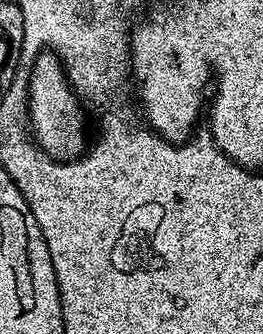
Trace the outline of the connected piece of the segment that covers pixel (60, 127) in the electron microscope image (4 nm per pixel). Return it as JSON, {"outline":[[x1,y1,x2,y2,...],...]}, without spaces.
{"outline":[[45,51,31,62,30,80,28,82,28,96,30,98,30,129,34,134,34,140,45,153,57,159,71,159,79,157,85,152,86,140,84,141,84,117,80,114,82,108,73,88,68,84,68,78,64,76,64,67,59,57,51,51]]}

